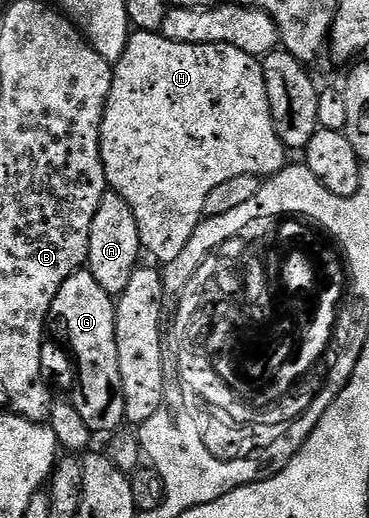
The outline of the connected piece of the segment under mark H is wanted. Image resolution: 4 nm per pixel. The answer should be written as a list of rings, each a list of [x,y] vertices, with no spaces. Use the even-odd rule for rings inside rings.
[[[144,30],[132,33],[127,40],[127,47],[121,60],[114,63],[109,88],[109,100],[105,104],[103,123],[101,124],[101,160],[105,168],[107,185],[129,208],[133,208],[133,220],[137,220],[139,244],[144,251],[147,250],[159,261],[165,264],[173,260],[189,244],[193,232],[203,221],[205,200],[209,200],[209,192],[213,188],[225,184],[225,180],[233,180],[236,176],[253,176],[266,180],[271,175],[281,172],[289,162],[289,151],[277,136],[273,128],[273,116],[269,108],[269,96],[265,92],[265,76],[263,64],[252,54],[241,52],[241,48],[233,48],[229,44],[177,44],[173,40],[164,38],[162,33],[150,34]]]

